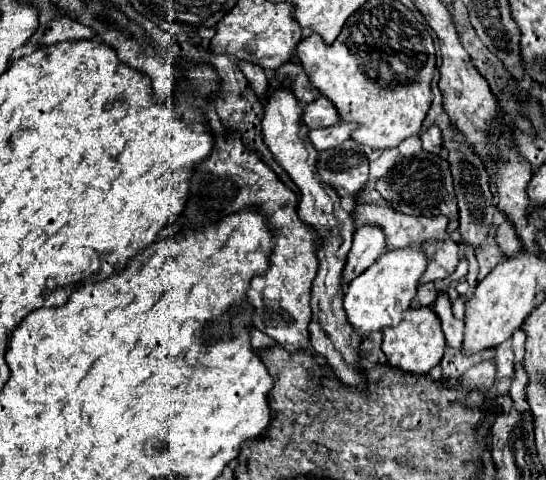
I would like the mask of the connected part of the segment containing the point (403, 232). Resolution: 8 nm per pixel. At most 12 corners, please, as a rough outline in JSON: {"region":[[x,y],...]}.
{"region":[[358,204],[356,228],[384,230],[386,250],[420,242],[428,266],[420,284],[444,280],[460,246],[448,218],[406,216],[390,206]]}

